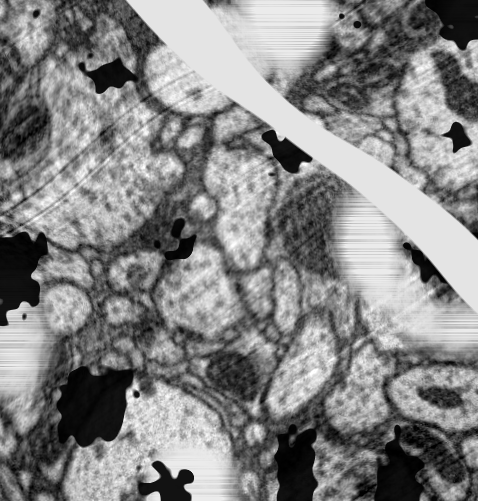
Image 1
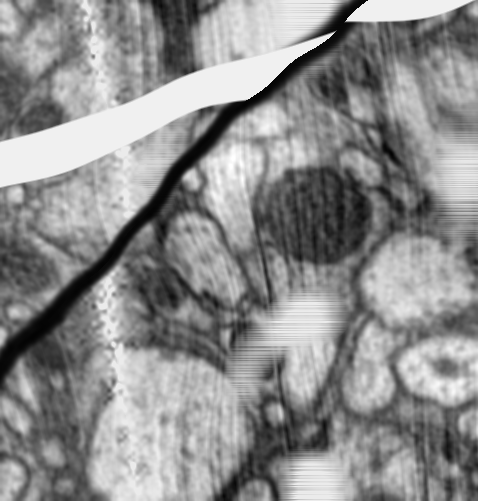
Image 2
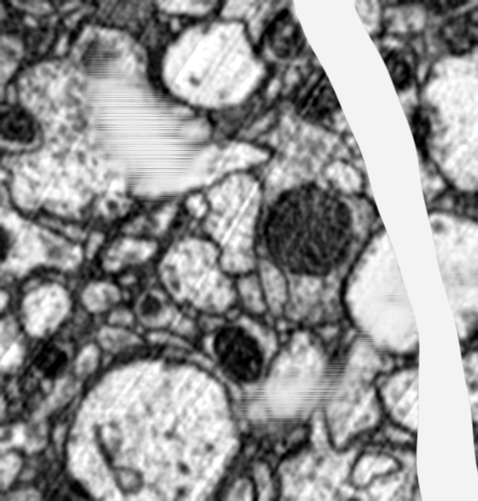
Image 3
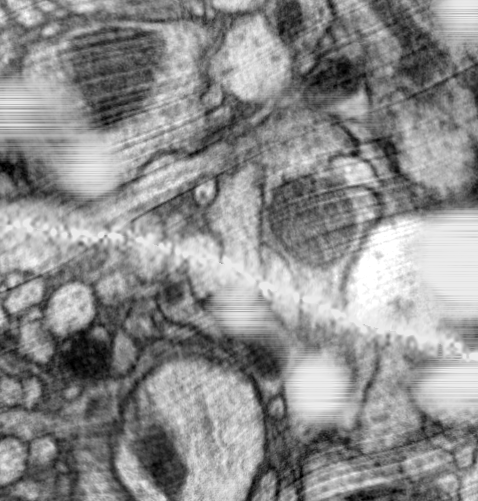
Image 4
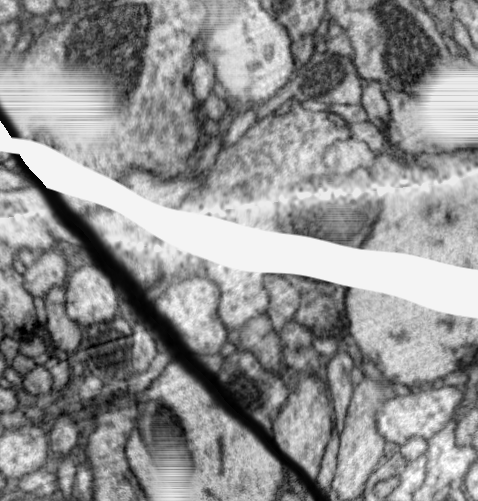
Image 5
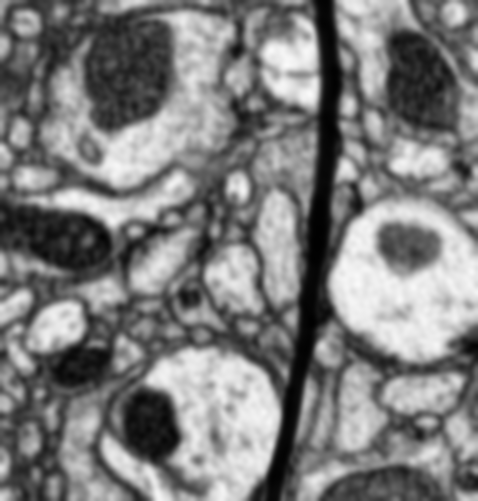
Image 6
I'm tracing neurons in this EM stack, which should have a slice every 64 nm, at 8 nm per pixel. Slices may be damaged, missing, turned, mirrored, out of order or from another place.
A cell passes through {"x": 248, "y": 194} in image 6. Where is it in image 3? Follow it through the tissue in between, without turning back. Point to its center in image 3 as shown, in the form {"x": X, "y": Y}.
{"x": 196, "y": 205}

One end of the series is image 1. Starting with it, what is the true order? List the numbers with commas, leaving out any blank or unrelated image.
1, 2, 3, 4, 5, 6

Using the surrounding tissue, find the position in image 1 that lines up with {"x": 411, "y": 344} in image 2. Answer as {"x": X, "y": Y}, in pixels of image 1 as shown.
{"x": 400, "y": 376}

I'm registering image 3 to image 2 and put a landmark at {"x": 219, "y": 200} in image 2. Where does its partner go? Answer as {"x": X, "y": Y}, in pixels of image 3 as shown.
{"x": 222, "y": 225}

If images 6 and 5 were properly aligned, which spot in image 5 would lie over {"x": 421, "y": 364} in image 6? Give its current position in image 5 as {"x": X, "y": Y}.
{"x": 415, "y": 386}

